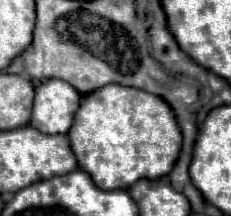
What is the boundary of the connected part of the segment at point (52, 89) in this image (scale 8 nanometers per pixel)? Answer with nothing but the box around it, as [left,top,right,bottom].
[30,79,80,133]

